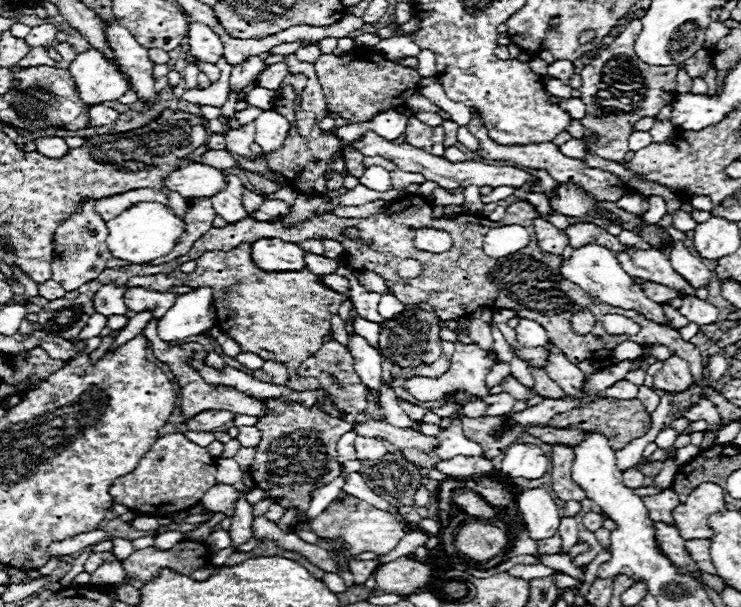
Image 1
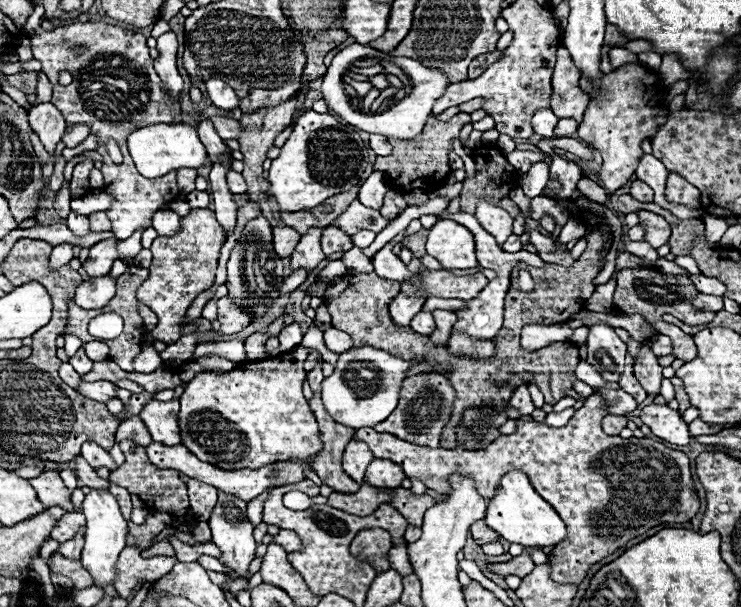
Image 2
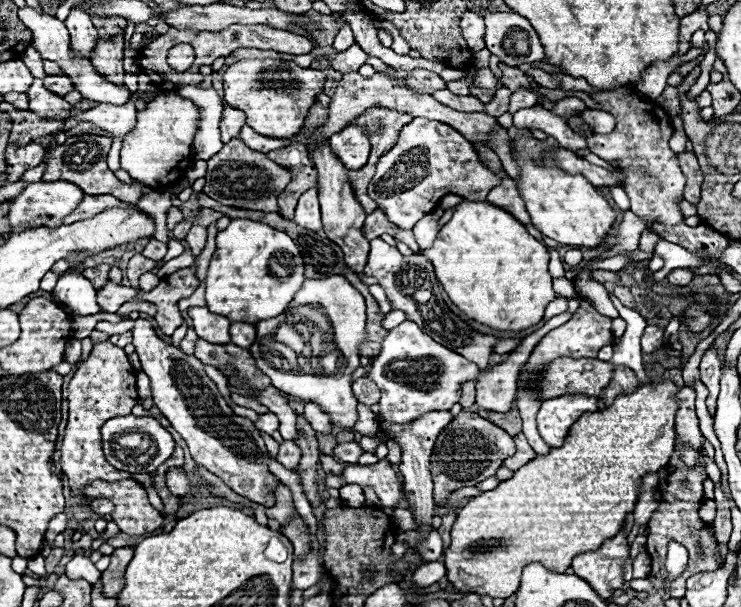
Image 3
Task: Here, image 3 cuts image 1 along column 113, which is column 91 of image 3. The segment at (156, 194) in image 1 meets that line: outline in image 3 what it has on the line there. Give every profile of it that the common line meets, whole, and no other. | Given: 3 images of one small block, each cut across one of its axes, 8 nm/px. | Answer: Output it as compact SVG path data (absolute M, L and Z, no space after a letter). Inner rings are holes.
M102 194L102 196L84 196L82 202L78 204L78 208L66 216L64 224L72 224L76 220L88 220L88 216L96 216L96 212L102 212L104 208L132 208L130 204L120 202L118 198L110 196L110 194Z

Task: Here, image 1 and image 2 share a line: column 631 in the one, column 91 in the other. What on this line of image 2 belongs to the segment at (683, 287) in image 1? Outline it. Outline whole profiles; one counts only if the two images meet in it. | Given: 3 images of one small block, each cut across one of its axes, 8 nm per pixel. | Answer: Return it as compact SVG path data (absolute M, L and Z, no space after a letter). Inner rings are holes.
M116 238L112 240L102 240L100 244L94 244L90 248L88 260L82 264L88 276L104 276L110 272L112 262L118 260L118 250L116 250Z

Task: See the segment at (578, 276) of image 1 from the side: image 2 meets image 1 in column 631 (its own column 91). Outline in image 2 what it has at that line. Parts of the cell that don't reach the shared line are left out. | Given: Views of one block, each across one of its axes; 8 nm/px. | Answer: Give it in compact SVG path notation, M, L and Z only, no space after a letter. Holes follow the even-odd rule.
M88 276L74 290L74 302L84 310L104 308L116 296L116 280L112 276Z

